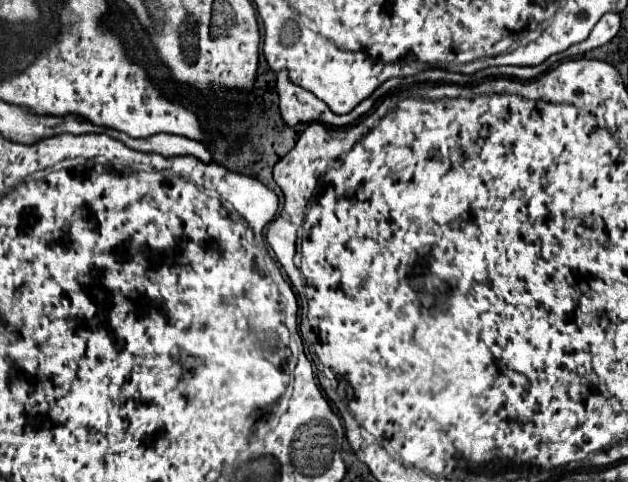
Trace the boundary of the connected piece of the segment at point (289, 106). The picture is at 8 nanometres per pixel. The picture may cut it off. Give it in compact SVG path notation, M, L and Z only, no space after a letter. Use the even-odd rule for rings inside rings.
M286 71L278 73L276 91L278 91L278 99L280 99L280 103L278 103L280 115L288 127L296 127L298 123L314 123L314 121L332 125L332 127L344 127L344 125L350 125L352 121L356 121L364 113L362 105L358 105L356 109L352 109L346 115L332 113L310 91L302 89L302 87L294 87L294 83L290 83Z

